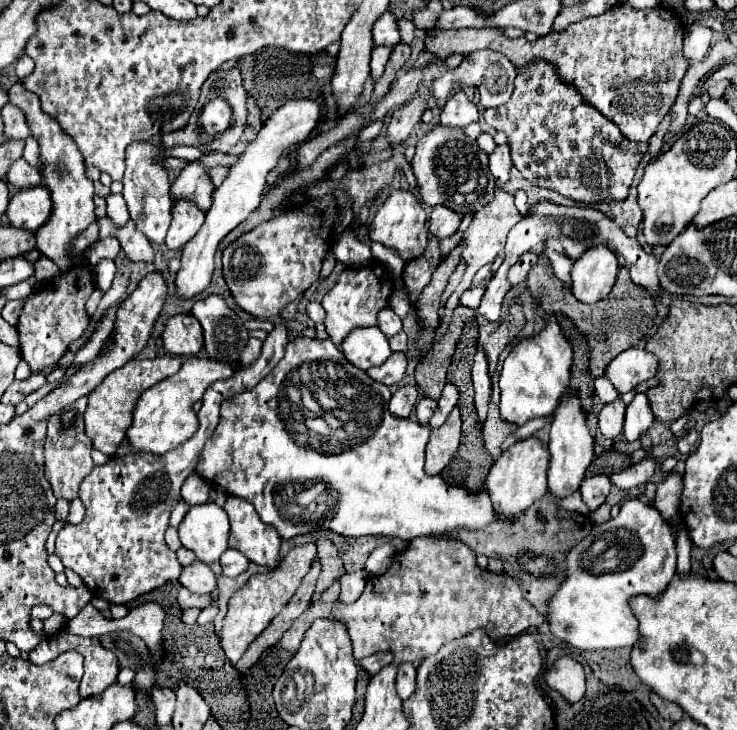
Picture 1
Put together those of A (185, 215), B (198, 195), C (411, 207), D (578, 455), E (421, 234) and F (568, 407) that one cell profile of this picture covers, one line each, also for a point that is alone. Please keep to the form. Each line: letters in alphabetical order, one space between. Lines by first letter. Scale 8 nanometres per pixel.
A
B
C E
D F

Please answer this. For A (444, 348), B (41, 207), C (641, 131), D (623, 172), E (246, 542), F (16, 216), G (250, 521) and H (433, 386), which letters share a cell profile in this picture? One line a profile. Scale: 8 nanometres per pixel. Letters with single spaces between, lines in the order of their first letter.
A H
B F
C
D
E G

